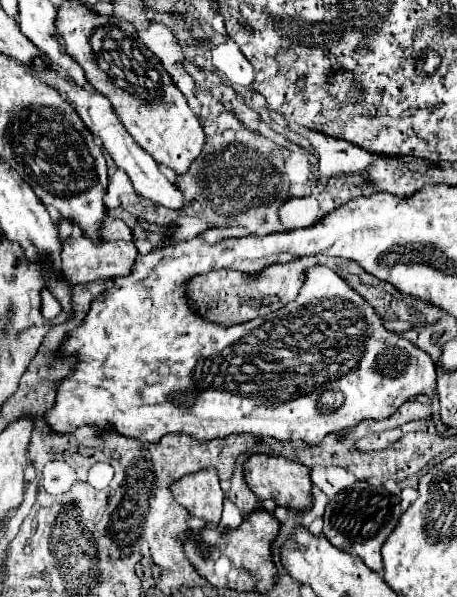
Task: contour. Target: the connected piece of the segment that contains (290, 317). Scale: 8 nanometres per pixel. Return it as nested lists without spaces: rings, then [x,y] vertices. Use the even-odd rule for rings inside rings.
[[[200,236],[192,240],[182,240],[182,242],[166,242],[162,248],[146,256],[138,256],[132,272],[128,276],[114,278],[114,286],[104,290],[102,296],[92,302],[90,312],[86,314],[82,324],[70,330],[62,342],[62,354],[78,356],[78,364],[76,364],[76,370],[66,376],[66,380],[60,380],[60,384],[56,386],[56,402],[46,412],[46,424],[50,426],[52,432],[68,434],[68,432],[74,432],[74,428],[80,428],[86,424],[86,426],[94,426],[100,434],[106,430],[114,430],[120,436],[136,438],[142,442],[158,442],[164,434],[170,434],[170,432],[182,432],[182,434],[194,436],[196,440],[214,440],[214,438],[222,438],[230,434],[248,432],[260,440],[276,438],[280,442],[304,440],[308,444],[318,444],[326,434],[352,428],[362,420],[390,418],[402,406],[402,400],[410,400],[412,396],[418,396],[418,394],[436,396],[436,368],[430,356],[424,354],[424,350],[416,348],[406,338],[402,338],[400,334],[386,330],[382,318],[374,314],[372,306],[358,292],[346,286],[346,282],[342,282],[342,278],[336,272],[332,272],[326,266],[310,266],[304,272],[304,284],[298,292],[298,298],[290,302],[290,306],[284,306],[282,310],[272,312],[264,318],[256,318],[246,324],[236,324],[234,328],[218,328],[218,324],[206,324],[206,320],[198,320],[198,316],[190,316],[190,312],[186,312],[186,300],[182,300],[182,284],[186,284],[190,276],[202,274],[206,270],[206,260],[218,260],[218,244],[210,246]],[[284,388],[314,388],[314,392],[298,392],[298,396],[290,396],[290,400],[284,400],[284,392],[286,392]]]

